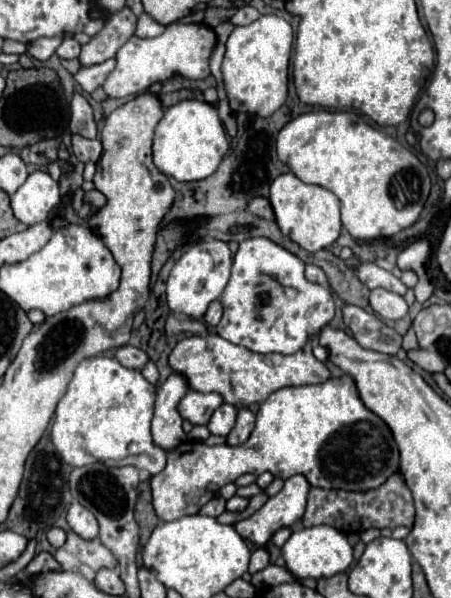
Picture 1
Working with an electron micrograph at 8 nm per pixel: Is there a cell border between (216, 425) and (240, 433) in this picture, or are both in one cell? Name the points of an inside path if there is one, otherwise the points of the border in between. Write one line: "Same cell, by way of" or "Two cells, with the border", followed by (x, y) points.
Two cells, with the border (226, 436), (231, 432), (231, 429), (233, 429), (233, 427), (235, 426), (238, 408)

